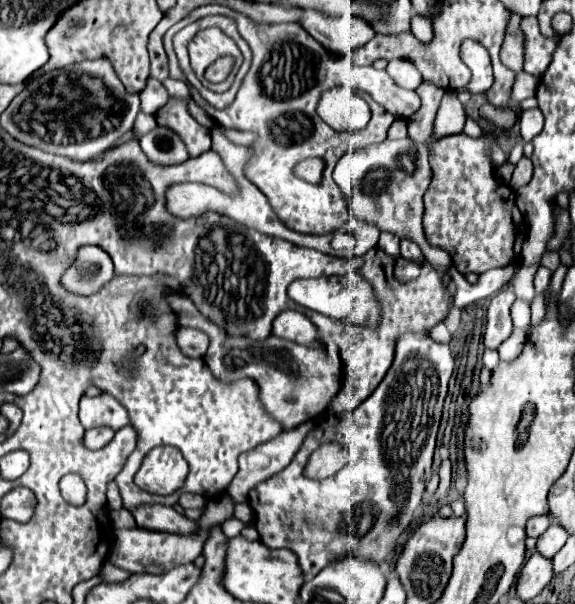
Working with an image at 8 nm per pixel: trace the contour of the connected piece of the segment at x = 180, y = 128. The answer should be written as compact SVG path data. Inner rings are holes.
M170 96L170 102L158 110L156 122L160 126L172 128L184 140L190 154L202 154L210 148L210 130L200 126L188 112L188 102Z

